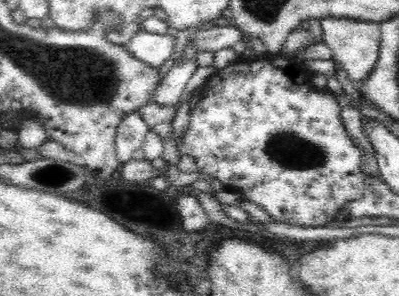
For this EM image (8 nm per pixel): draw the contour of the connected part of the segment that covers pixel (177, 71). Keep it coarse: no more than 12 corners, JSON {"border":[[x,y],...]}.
{"border":[[197,59],[177,60],[154,94],[156,103],[178,104],[198,67]]}

